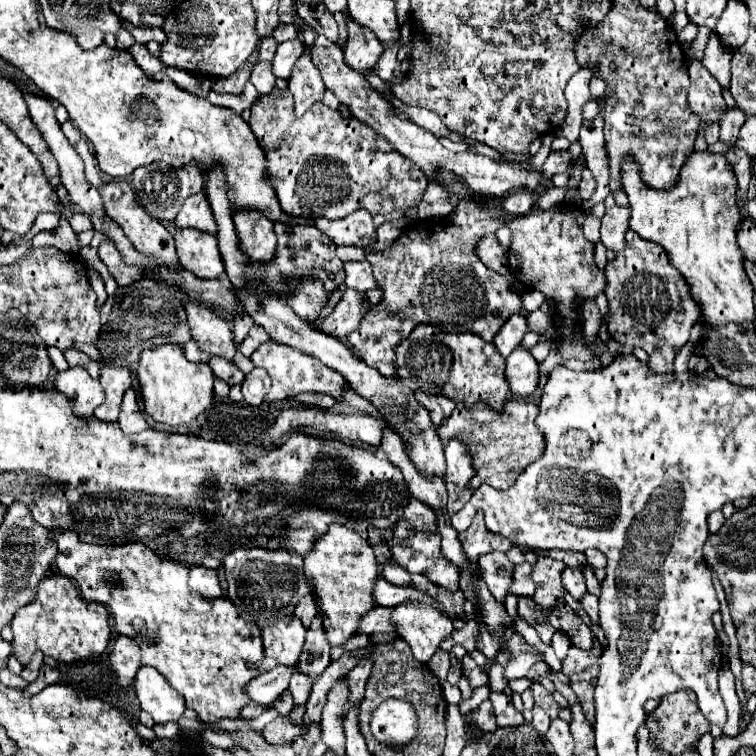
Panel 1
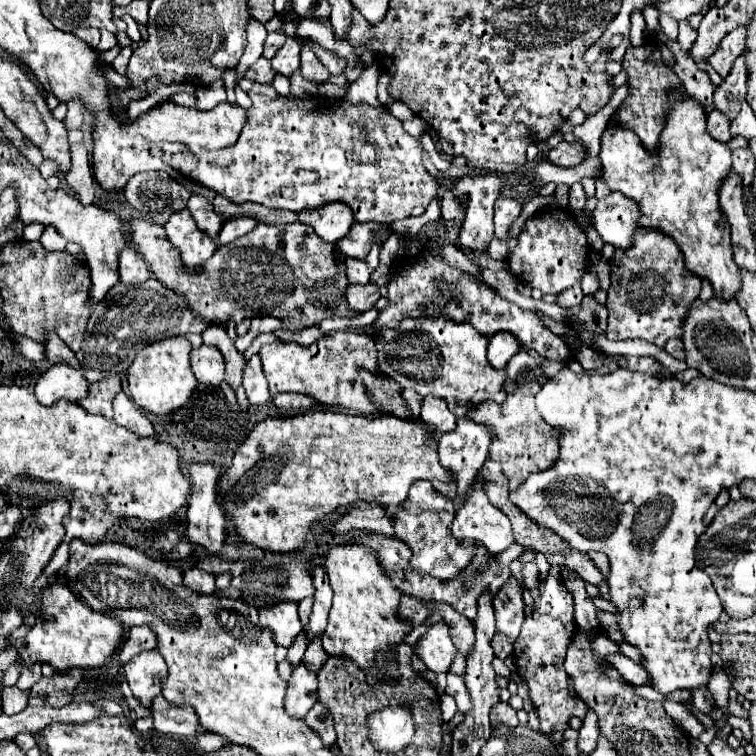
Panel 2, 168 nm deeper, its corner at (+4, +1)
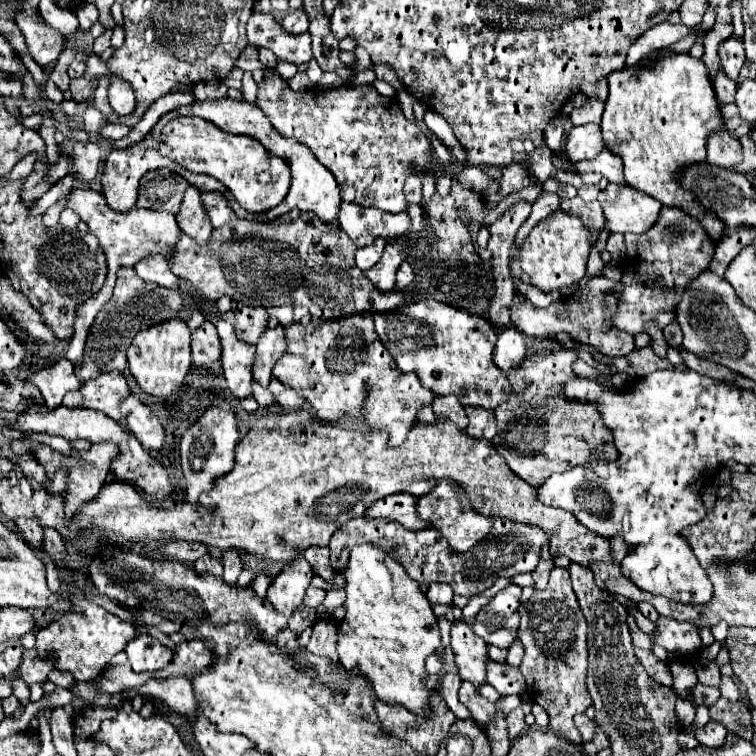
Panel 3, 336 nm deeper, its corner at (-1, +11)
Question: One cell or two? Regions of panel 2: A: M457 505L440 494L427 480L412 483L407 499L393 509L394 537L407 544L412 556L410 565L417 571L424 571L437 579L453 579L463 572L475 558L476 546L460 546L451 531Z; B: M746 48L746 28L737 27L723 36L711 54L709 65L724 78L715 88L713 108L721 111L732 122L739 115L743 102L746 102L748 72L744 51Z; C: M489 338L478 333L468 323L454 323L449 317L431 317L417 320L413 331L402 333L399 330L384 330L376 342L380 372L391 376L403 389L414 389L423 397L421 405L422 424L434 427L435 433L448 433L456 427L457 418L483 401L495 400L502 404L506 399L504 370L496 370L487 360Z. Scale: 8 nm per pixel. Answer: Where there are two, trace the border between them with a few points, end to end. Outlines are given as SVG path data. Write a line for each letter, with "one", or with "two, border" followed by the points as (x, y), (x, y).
A: one
B: two, border (743, 54), (732, 64), (726, 78)
C: two, border (423, 398), (428, 394), (440, 397), (456, 418)

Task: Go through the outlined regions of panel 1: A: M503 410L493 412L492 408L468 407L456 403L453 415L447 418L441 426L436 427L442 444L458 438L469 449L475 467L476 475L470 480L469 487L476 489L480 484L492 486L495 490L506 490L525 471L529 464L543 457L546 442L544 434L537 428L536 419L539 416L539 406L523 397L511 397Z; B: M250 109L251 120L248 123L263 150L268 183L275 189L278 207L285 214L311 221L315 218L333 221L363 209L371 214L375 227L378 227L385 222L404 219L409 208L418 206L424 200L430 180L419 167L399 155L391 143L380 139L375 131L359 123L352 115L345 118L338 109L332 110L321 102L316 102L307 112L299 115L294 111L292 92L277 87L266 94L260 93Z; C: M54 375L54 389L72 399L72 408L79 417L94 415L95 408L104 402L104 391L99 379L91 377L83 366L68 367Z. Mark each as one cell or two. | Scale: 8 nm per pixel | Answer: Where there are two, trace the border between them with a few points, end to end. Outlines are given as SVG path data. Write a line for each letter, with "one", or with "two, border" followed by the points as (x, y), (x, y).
A: one
B: one
C: one

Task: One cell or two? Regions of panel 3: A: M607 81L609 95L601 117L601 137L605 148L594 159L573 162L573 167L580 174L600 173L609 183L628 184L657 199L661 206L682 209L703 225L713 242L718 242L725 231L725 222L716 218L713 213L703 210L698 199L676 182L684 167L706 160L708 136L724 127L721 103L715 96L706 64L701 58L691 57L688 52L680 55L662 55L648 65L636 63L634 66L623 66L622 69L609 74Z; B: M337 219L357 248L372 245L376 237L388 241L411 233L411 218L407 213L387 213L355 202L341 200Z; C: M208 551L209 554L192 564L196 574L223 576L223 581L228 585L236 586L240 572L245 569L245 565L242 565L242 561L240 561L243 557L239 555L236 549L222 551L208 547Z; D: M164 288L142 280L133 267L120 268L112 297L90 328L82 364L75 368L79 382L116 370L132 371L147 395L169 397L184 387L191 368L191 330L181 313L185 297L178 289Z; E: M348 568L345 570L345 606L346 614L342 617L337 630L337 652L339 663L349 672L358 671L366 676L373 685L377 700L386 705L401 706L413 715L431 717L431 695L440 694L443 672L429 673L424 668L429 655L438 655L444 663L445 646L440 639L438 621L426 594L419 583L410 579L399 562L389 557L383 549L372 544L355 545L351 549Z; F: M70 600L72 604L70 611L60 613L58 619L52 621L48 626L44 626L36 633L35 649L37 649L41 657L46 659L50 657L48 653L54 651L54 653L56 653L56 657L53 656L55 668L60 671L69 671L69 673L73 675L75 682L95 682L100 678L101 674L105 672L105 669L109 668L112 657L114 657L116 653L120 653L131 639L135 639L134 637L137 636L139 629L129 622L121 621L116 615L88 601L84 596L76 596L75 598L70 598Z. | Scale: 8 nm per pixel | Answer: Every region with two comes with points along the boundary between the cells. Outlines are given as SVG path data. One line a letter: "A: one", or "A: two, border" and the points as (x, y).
A: two, border (605, 148), (607, 147), (620, 158), (622, 162), (622, 175), (627, 183)
B: one
C: two, border (208, 554), (211, 554), (220, 562), (223, 575)
D: two, border (181, 317), (168, 318), (139, 330), (125, 348), (128, 370)
E: one
F: one

